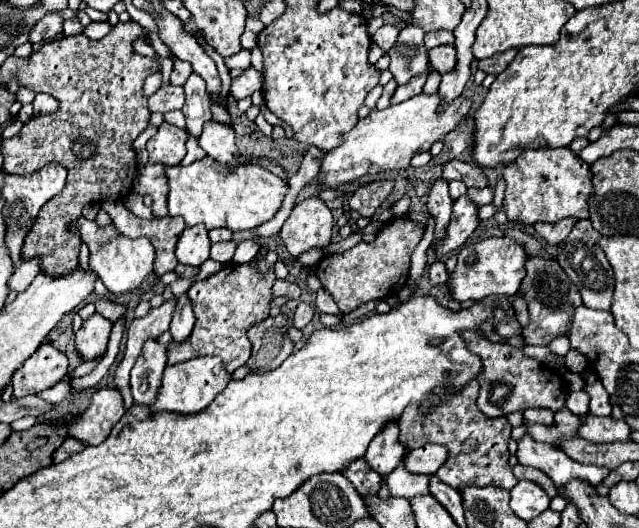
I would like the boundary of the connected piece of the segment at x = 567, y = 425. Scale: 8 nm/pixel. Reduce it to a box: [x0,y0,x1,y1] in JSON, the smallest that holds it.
[527,408,581,444]

